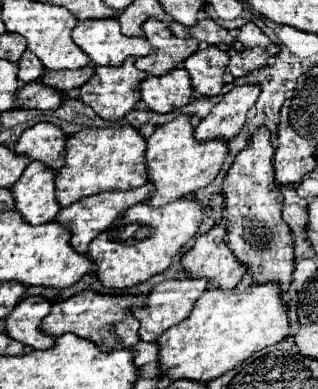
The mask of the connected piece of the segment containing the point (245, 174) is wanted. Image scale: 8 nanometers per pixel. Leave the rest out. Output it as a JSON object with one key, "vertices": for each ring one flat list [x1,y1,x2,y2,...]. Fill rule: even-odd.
{"vertices":[[259,127,249,145,235,157,233,165,227,171,223,181,223,217,225,217,225,243,247,267,253,277,253,283,269,283,275,281,281,287,281,293,287,293,293,273,293,233,289,225,281,219,283,209,283,195,273,179,273,145,271,133,265,127]]}

